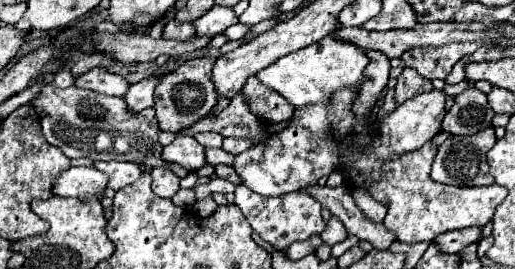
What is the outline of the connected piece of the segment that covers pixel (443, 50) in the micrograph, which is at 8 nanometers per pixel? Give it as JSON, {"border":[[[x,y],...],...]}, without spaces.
{"border":[[[459,42],[439,48],[413,48],[403,54],[403,62],[427,80],[445,80],[455,62],[465,54],[473,54],[479,46],[487,46],[487,42]]]}

